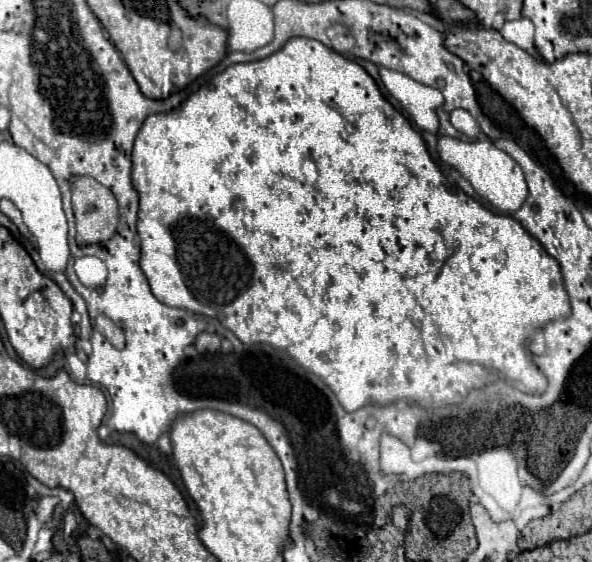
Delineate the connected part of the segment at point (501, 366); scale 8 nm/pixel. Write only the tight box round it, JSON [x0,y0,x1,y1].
[132,38,570,412]

